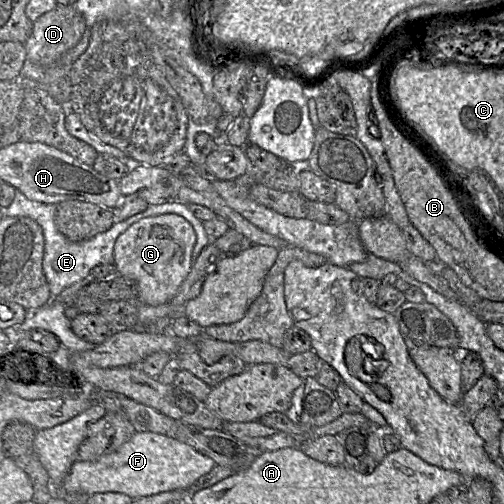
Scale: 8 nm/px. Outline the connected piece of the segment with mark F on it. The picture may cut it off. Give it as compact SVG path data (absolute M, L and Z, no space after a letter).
M135 432L127 442L112 453L94 461L73 462L61 483L61 490L89 495L117 492L136 499L161 492L186 489L215 465L215 461L210 457L175 438L153 432Z

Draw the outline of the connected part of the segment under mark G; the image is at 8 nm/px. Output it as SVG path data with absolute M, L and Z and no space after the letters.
M177 214L142 218L128 227L115 241L114 266L118 274L134 283L140 304L158 306L169 302L192 267L196 233L192 225Z

